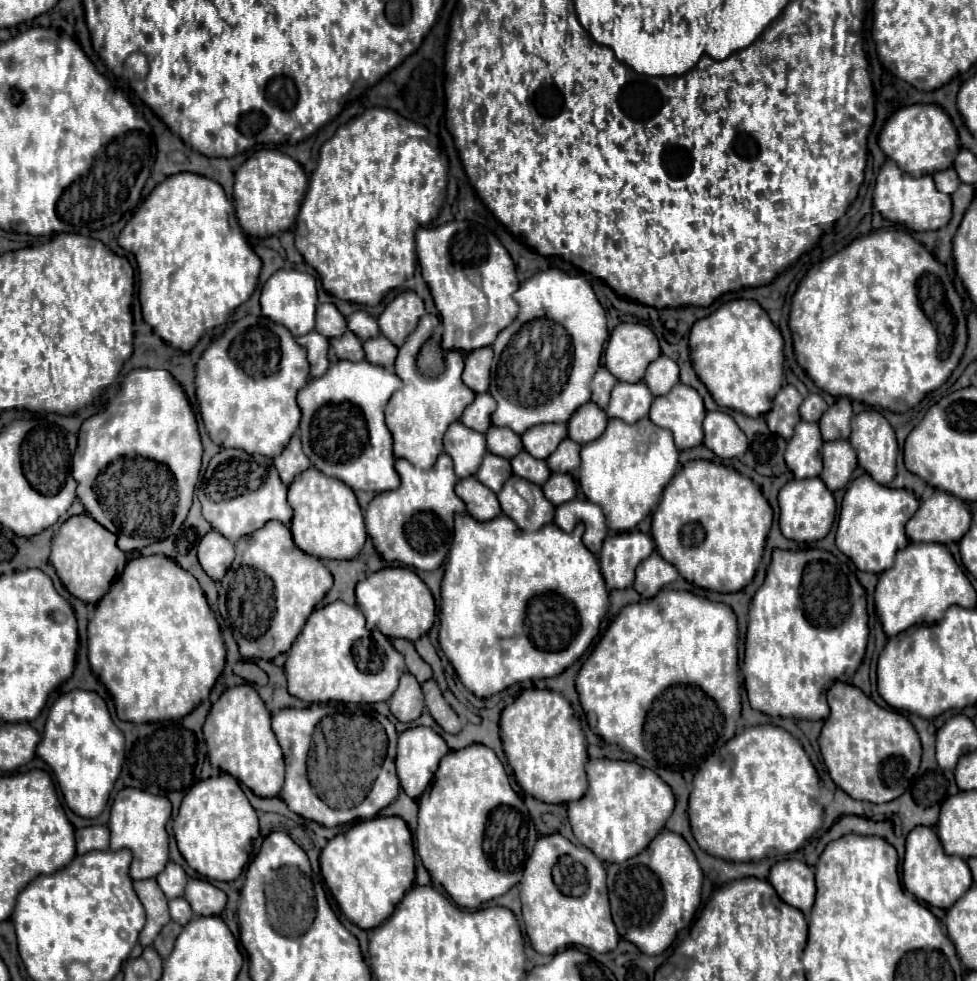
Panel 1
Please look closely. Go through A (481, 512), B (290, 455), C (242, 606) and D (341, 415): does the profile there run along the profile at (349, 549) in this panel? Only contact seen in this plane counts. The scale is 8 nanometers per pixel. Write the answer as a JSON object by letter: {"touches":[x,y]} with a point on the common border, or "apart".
{"A":"apart","B":{"touches":[299,475]},"C":{"touches":[301,549]},"D":{"touches":[333,477]}}

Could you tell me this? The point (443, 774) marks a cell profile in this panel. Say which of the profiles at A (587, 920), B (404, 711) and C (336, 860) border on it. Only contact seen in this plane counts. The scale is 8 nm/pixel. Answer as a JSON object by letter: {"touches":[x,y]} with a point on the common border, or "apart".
{"A":{"touches":[527,860]},"B":"apart","C":{"touches":[414,843]}}

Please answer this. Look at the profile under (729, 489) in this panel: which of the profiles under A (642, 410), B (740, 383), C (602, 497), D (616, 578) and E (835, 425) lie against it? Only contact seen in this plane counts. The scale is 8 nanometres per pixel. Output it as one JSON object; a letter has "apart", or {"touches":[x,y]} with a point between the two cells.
{"A":"apart","B":"apart","C":{"touches":[663,489]},"D":{"touches":[653,542]},"E":"apart"}

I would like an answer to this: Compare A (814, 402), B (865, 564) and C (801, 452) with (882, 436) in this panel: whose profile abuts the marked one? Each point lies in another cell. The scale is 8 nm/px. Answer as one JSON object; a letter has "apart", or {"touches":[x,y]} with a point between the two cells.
{"A":"apart","B":{"touches":[876,481]},"C":"apart"}

